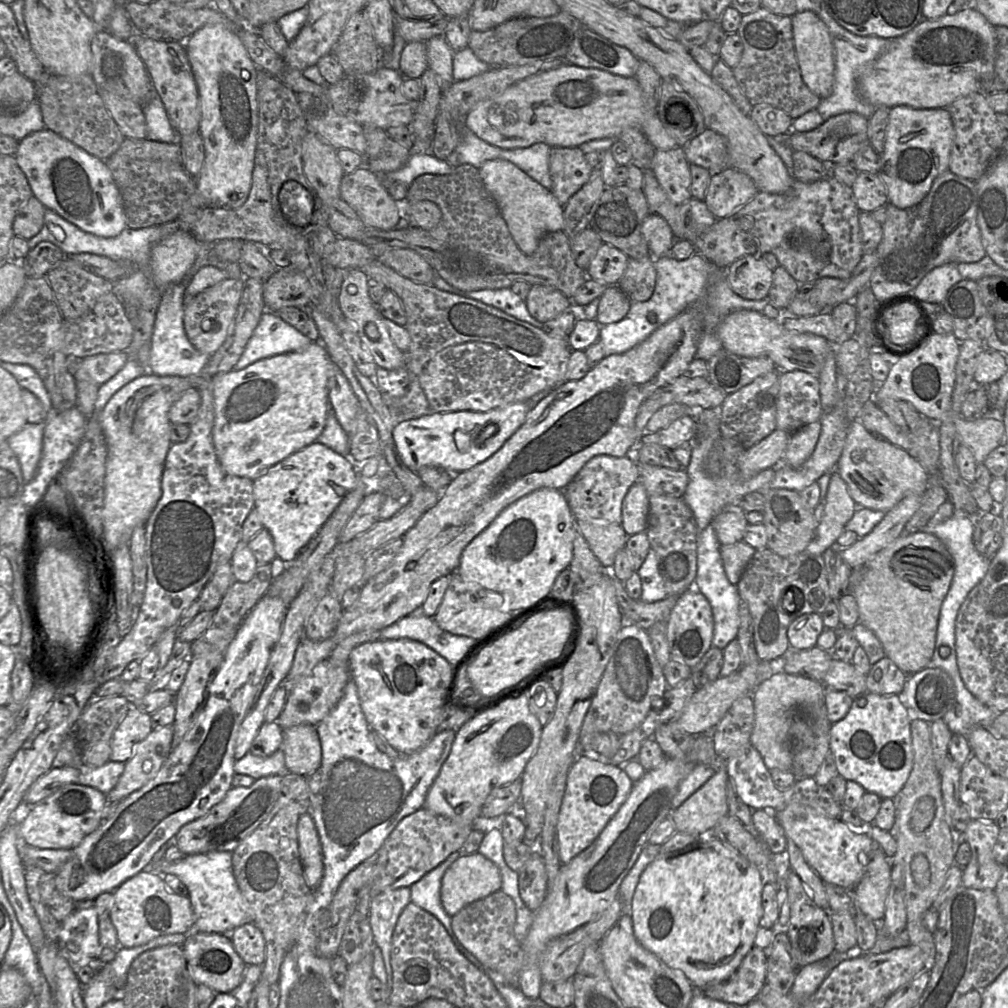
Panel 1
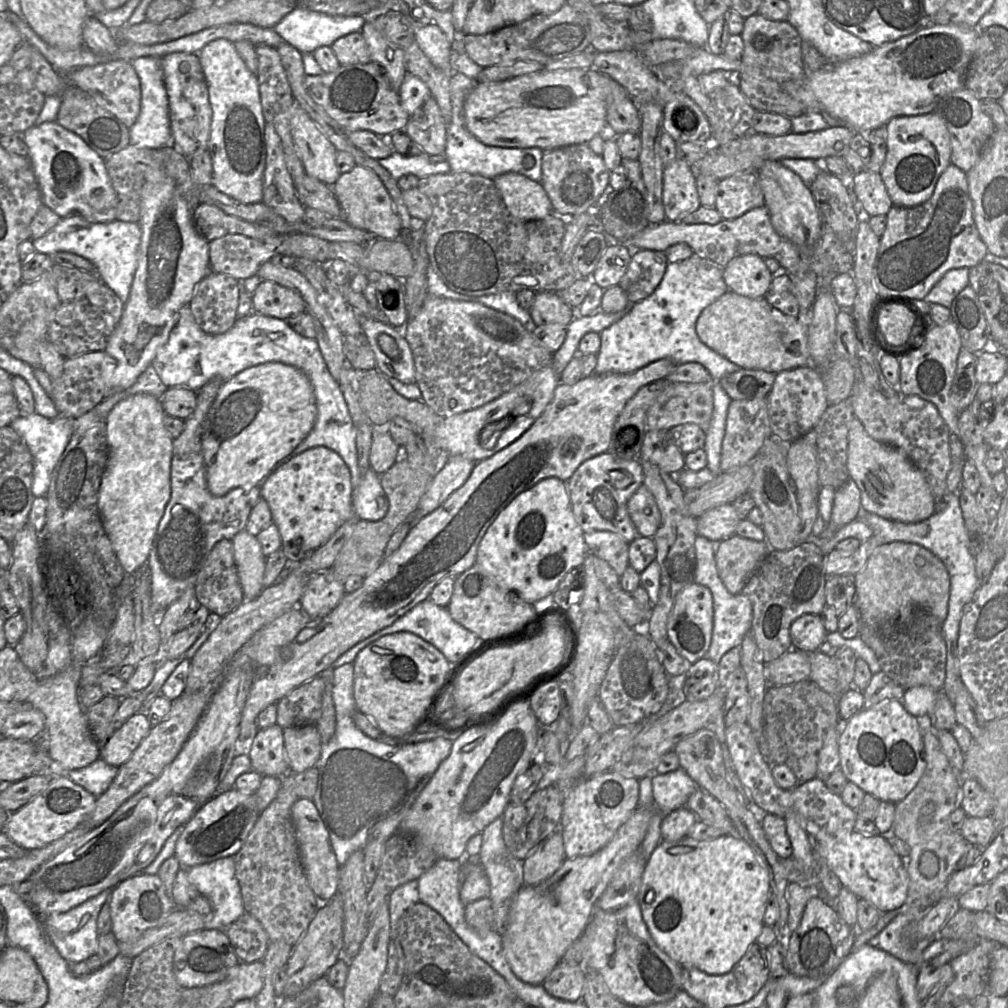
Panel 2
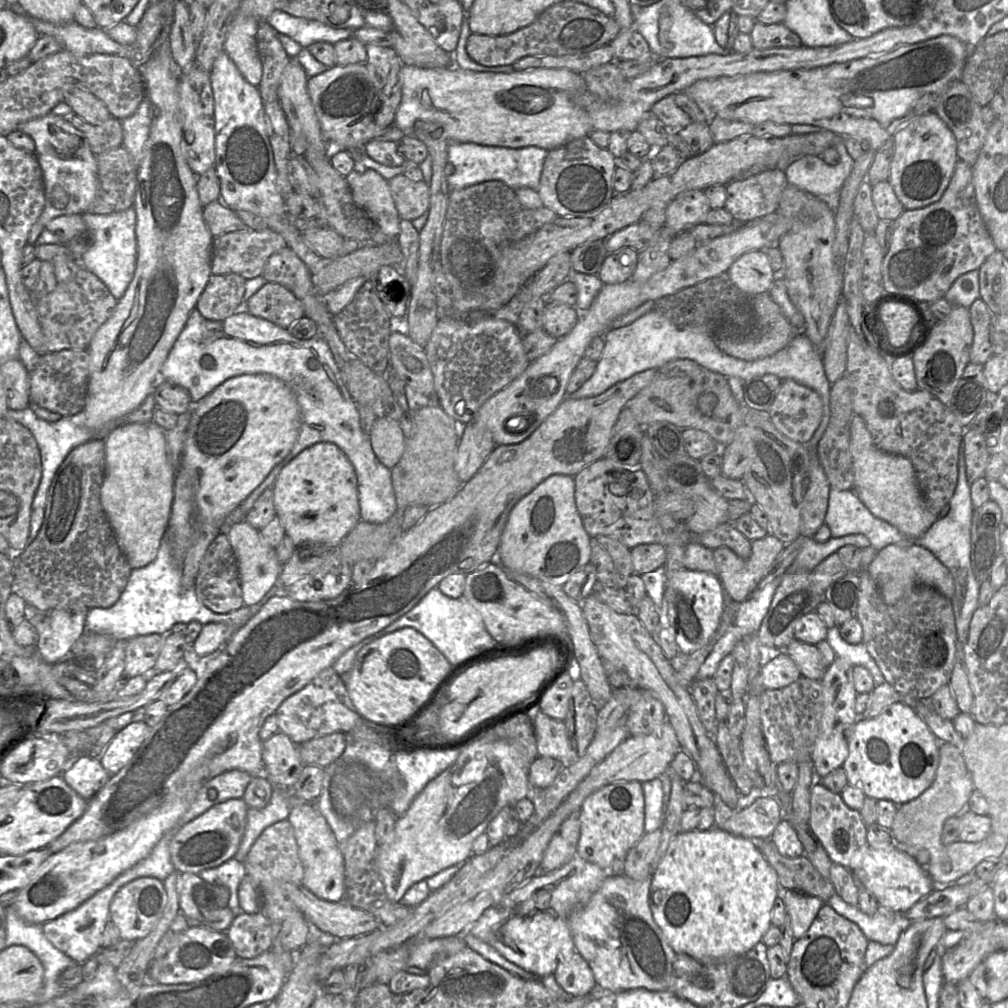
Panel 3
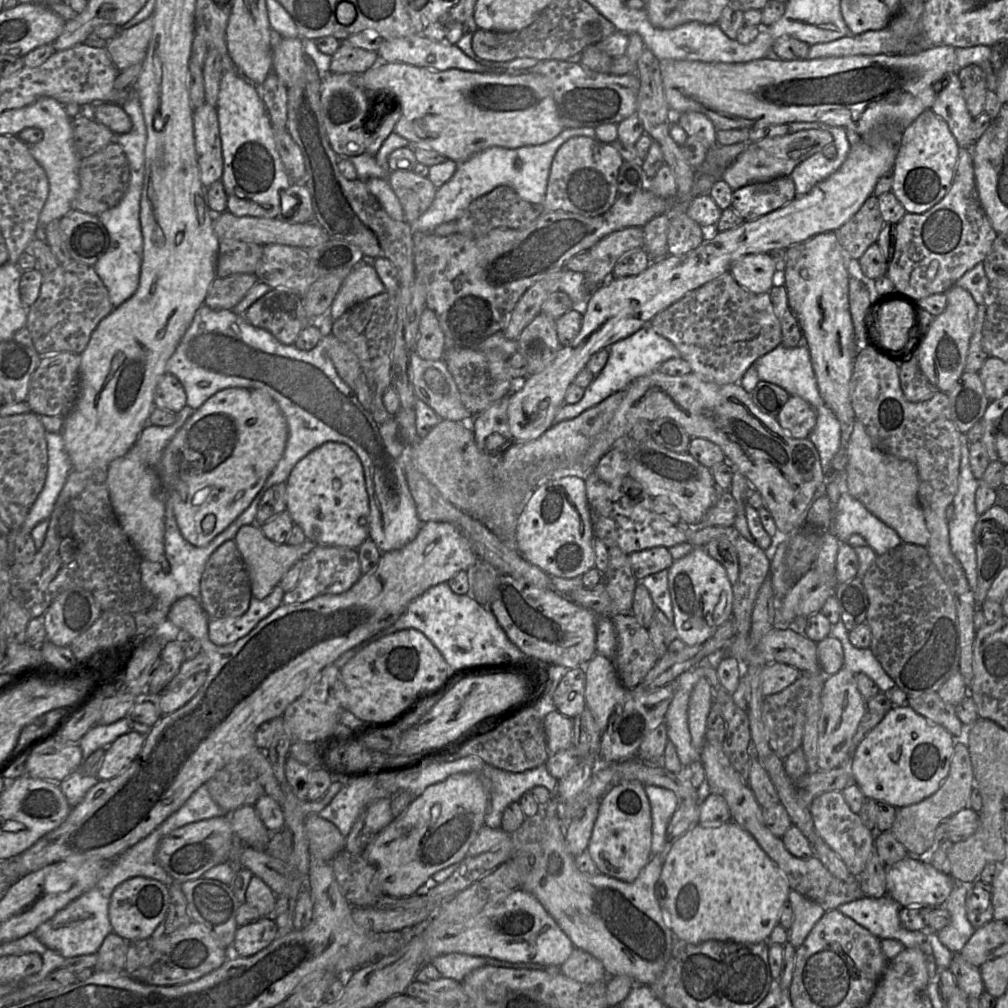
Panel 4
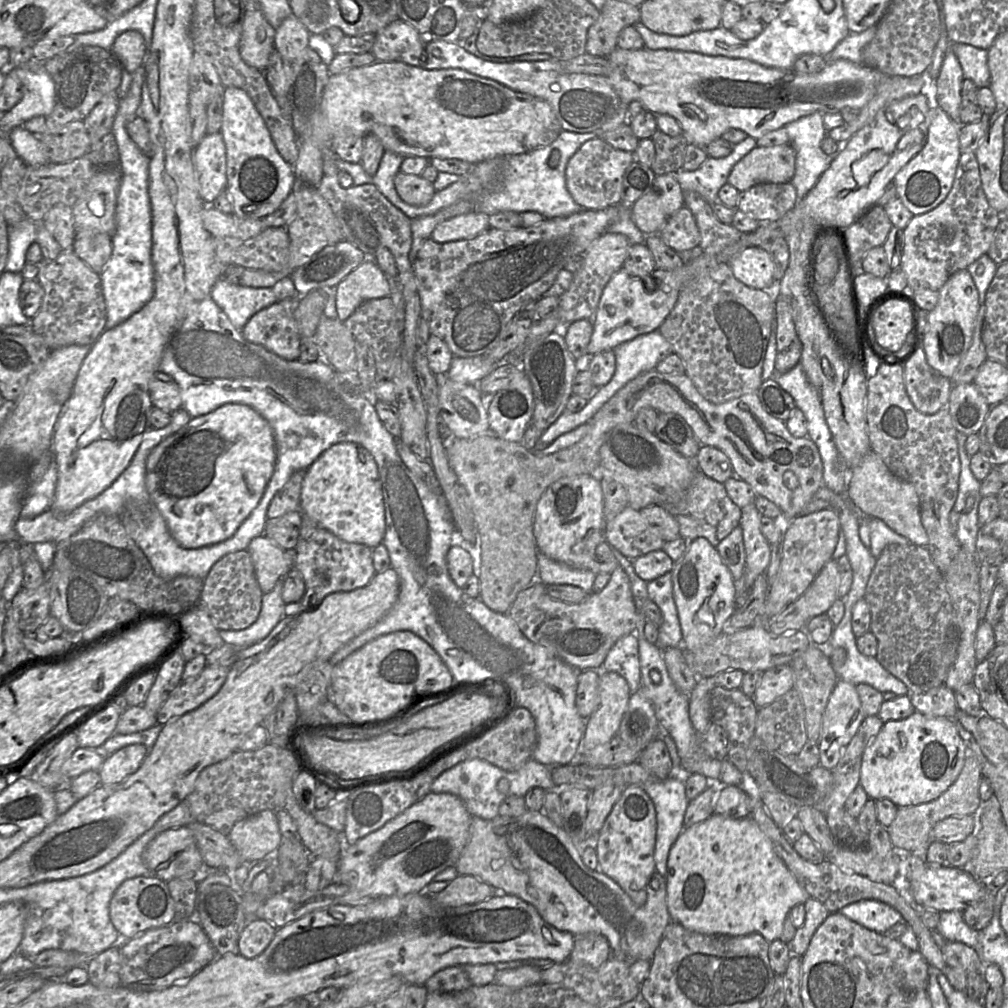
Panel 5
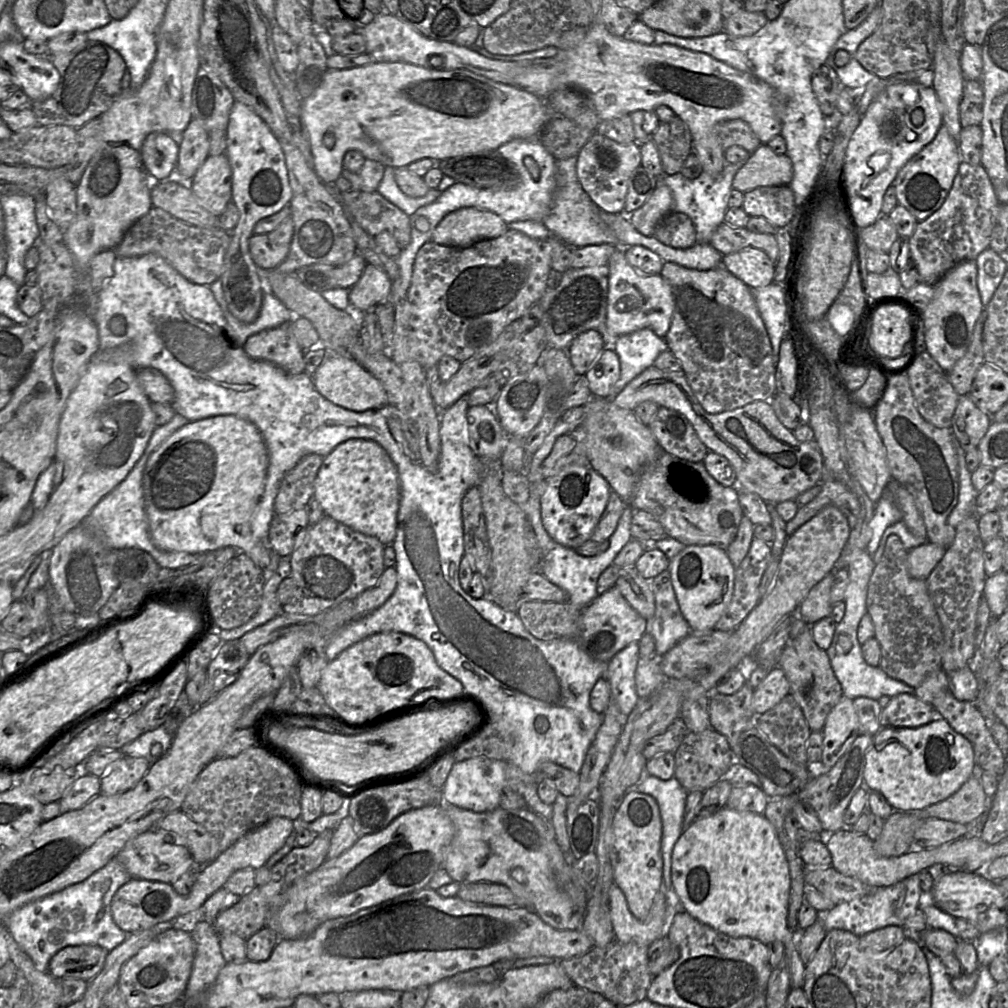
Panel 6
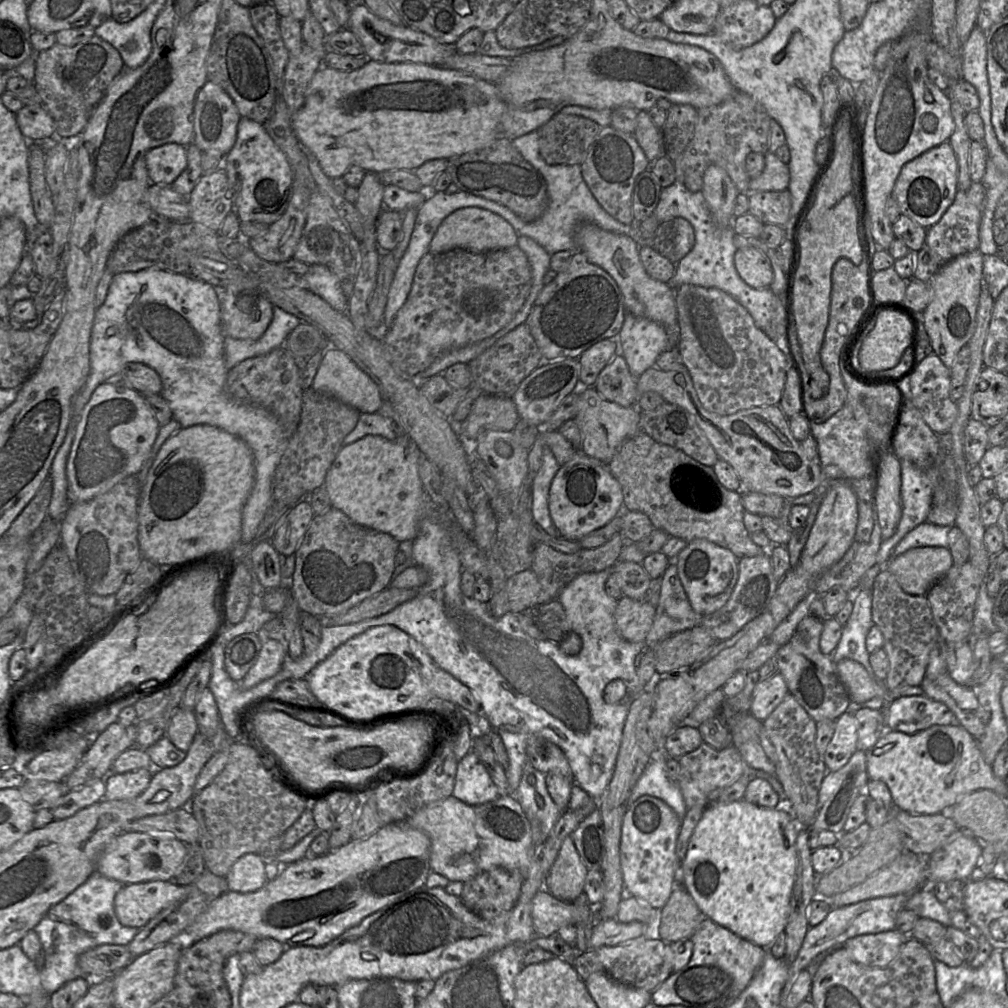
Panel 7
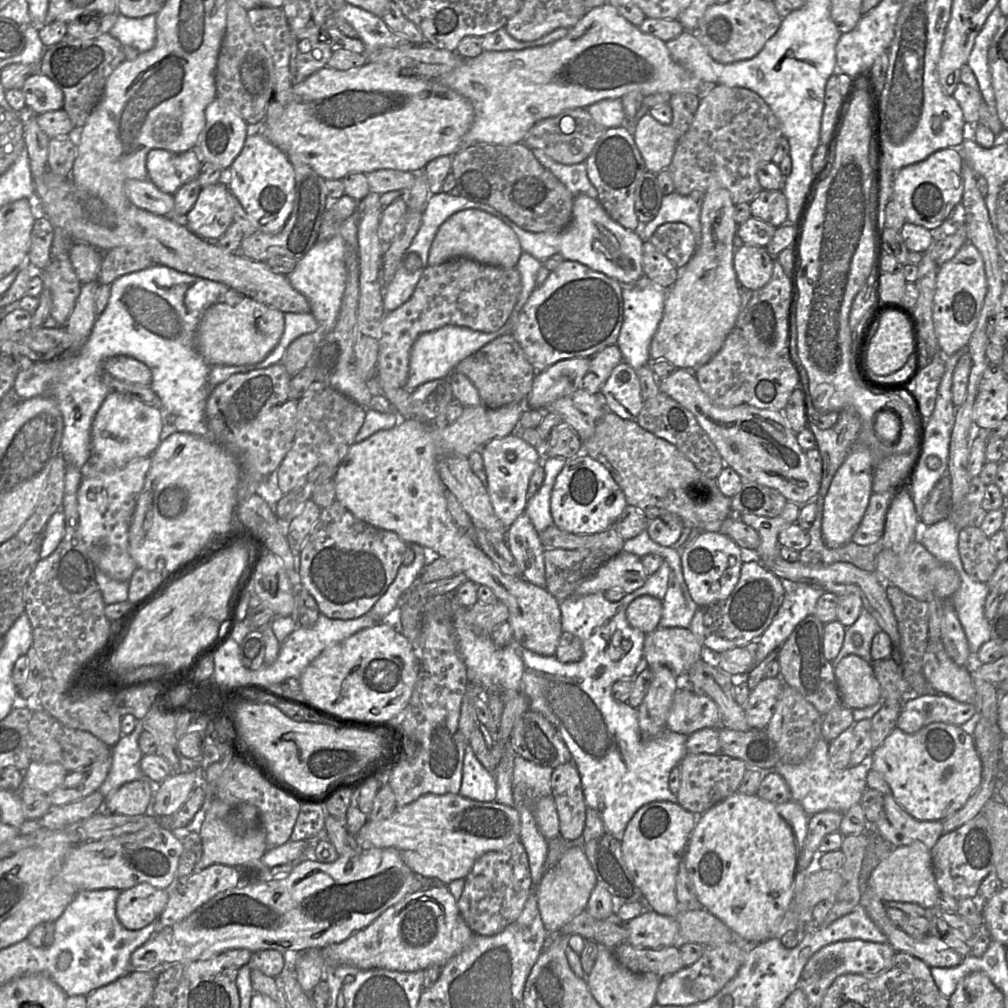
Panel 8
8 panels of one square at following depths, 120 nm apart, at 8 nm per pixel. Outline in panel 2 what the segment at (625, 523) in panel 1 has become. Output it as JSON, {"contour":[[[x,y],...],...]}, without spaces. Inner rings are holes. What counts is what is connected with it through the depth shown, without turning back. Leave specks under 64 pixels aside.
{"contour":[[[645,484],[631,496],[627,510],[639,535],[653,538],[661,524],[661,513],[654,496]]]}

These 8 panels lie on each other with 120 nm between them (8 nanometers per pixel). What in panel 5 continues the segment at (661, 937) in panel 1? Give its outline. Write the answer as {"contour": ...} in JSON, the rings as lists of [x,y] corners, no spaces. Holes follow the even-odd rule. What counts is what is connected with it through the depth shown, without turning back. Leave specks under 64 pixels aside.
{"contour":[[[713,814],[701,823],[684,828],[670,849],[665,879],[671,921],[706,935],[760,934],[770,943],[780,940],[790,910],[810,898],[751,817],[730,819]]]}

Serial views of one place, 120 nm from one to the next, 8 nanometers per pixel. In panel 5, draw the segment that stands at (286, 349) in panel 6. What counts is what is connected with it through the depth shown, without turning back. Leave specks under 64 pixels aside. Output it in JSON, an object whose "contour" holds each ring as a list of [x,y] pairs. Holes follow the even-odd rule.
{"contour":[[[283,299],[258,311],[244,326],[244,338],[285,360],[297,360],[301,336],[294,317],[295,309],[296,299]]]}

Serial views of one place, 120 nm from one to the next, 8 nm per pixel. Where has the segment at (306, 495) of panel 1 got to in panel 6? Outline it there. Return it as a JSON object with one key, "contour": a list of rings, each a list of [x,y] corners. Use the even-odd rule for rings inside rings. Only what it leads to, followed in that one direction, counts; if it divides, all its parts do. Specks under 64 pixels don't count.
{"contour":[[[354,438],[336,446],[324,457],[314,482],[313,498],[326,516],[377,538],[385,546],[392,545],[400,502],[399,478],[391,458],[377,442]]]}

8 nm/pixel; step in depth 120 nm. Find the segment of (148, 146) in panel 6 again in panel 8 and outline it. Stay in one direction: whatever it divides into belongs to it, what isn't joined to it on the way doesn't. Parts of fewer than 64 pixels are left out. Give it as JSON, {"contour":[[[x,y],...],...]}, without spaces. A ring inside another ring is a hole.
{"contour":[[[152,149],[146,157],[148,179],[161,191],[174,195],[182,185],[197,178],[203,162],[195,150],[175,153]]]}

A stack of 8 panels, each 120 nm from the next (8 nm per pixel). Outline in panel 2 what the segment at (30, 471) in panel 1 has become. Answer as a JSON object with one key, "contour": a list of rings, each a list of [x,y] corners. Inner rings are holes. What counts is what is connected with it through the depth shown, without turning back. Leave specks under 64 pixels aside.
{"contour":[[[35,412],[26,417],[17,417],[9,425],[24,439],[33,456],[32,493],[34,497],[46,497],[52,472],[71,439],[75,420],[73,417],[62,415],[48,419]]]}

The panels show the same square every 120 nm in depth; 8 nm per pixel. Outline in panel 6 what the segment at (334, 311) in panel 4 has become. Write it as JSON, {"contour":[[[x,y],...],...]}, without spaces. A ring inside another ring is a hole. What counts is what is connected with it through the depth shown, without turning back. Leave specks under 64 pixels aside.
{"contour":[[[366,264],[359,280],[349,289],[349,306],[355,312],[365,312],[388,302],[392,281],[379,268]]]}

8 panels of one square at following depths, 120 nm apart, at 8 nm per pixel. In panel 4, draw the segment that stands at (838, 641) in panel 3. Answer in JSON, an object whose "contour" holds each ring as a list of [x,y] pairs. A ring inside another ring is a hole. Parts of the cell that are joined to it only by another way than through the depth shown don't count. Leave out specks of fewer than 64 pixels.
{"contour":[[[840,620],[832,625],[830,635],[838,639],[843,647],[844,665],[853,674],[864,673],[875,682],[881,693],[897,687],[895,682],[882,668],[870,648],[858,649],[852,645],[848,637],[849,631]]]}

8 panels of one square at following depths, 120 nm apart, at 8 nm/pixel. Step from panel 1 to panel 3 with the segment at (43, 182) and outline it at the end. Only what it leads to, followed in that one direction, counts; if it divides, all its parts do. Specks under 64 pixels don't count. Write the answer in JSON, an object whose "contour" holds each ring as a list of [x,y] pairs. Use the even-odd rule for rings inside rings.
{"contour":[[[48,113],[23,123],[18,130],[35,142],[35,156],[43,173],[45,206],[28,236],[28,243],[36,245],[37,239],[52,219],[71,214],[83,214],[91,207],[97,189],[97,156],[81,132],[72,126],[69,117]]]}

